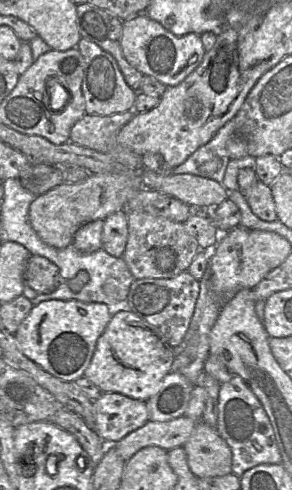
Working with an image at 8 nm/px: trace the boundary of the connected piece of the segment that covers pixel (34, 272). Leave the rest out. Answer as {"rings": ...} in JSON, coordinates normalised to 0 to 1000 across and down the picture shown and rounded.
{"rings":[[[106,520],[82,555],[86,580],[134,600],[175,598],[188,592],[185,565],[199,555],[199,543],[168,529]]]}

